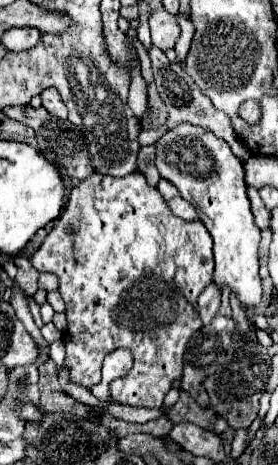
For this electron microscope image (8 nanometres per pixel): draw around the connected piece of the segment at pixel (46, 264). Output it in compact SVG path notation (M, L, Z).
M141 171L125 177L93 173L79 181L55 227L45 237L43 245L31 257L39 273L51 271L59 277L59 291L67 305L69 333L65 333L65 365L71 369L71 381L87 389L101 381L101 365L105 355L123 347L133 353L131 371L109 383L113 403L161 409L163 397L173 381L181 379L183 355L187 341L201 329L197 297L213 281L213 251L209 233L201 221L185 221L171 213L161 193L151 187Z

